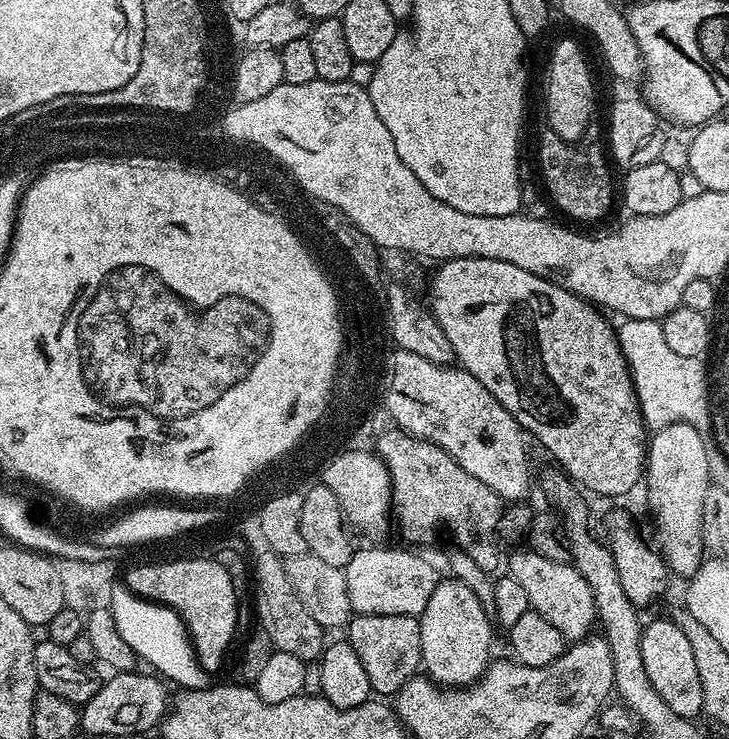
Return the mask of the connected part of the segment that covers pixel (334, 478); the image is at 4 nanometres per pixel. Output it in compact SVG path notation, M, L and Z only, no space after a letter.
M340 450L335 453L324 464L322 468L322 483L334 493L334 498L338 498L338 506L342 506L344 511L345 521L353 529L356 528L364 536L373 536L373 541L380 542L384 535L388 532L388 524L390 528L390 521L394 516L394 509L392 506L392 479L388 473L388 468L380 461L379 455L375 451L369 452L346 452L347 450Z

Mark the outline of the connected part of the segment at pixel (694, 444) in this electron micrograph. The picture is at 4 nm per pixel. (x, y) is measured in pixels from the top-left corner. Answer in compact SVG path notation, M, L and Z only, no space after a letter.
M671 424L657 428L651 433L646 444L646 484L648 480L648 504L652 507L652 516L656 519L656 536L660 539L658 551L664 558L664 565L673 577L691 578L706 559L704 553L704 503L712 484L712 471L708 465L707 446L701 435L689 424Z

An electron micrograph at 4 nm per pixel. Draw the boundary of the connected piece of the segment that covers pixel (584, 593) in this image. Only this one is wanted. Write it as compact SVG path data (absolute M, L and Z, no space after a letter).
M531 550L523 551L514 553L509 560L507 557L506 572L514 578L514 582L522 585L529 609L546 618L546 622L550 622L550 626L554 626L554 630L558 630L558 634L562 634L566 642L588 639L593 635L595 628L592 627L597 627L598 617L594 594L586 578L582 578L582 574L578 574L578 570L571 563L542 558L542 554Z

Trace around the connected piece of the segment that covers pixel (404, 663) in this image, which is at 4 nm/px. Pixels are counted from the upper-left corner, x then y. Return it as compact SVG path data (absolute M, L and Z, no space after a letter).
M356 614L346 625L346 639L350 646L354 646L354 654L358 654L358 659L362 661L366 678L370 678L370 686L377 697L395 697L401 686L421 671L420 622L417 617L402 614Z

